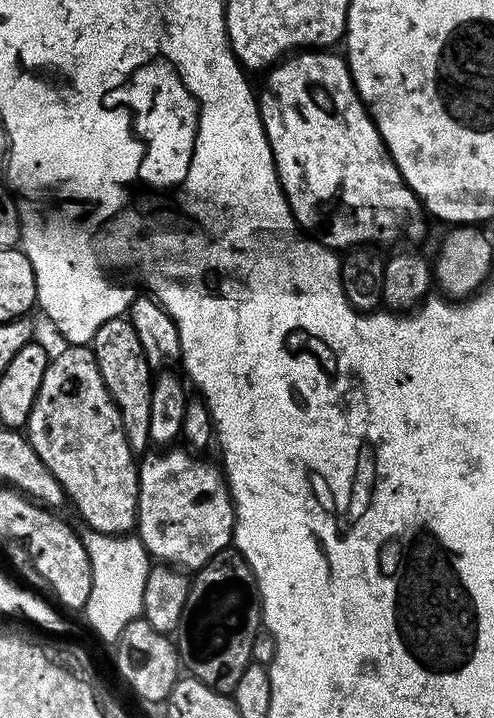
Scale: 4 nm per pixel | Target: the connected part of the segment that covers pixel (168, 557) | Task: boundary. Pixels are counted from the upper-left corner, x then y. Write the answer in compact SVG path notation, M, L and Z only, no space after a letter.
M180 446L149 451L145 460L139 461L140 493L134 532L153 561L181 570L199 570L233 543L236 514L221 469L195 460L191 451L176 447Z

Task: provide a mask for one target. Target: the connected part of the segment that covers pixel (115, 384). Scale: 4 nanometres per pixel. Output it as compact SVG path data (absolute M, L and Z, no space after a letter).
M115 316L98 326L98 334L94 334L90 347L98 362L102 382L106 382L106 390L120 411L128 445L133 453L143 453L150 444L150 394L154 369L146 362L146 354L142 354L142 342L138 342L138 334L127 318Z

